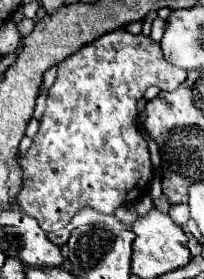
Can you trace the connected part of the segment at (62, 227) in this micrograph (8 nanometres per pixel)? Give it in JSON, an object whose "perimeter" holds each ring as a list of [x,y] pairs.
{"perimeter":[[[125,30],[103,34],[57,66],[57,78],[49,90],[47,108],[39,120],[39,132],[35,134],[27,154],[17,160],[23,170],[23,184],[17,194],[17,203],[23,212],[39,222],[51,242],[59,246],[65,244],[69,238],[69,220],[81,208],[89,206],[101,214],[113,214],[119,206],[131,204],[147,192],[147,184],[153,178],[153,164],[147,142],[135,128],[137,102],[149,86],[157,84],[161,90],[175,90],[185,76],[185,70],[167,64],[159,42],[153,42],[143,34],[129,34]]]}

